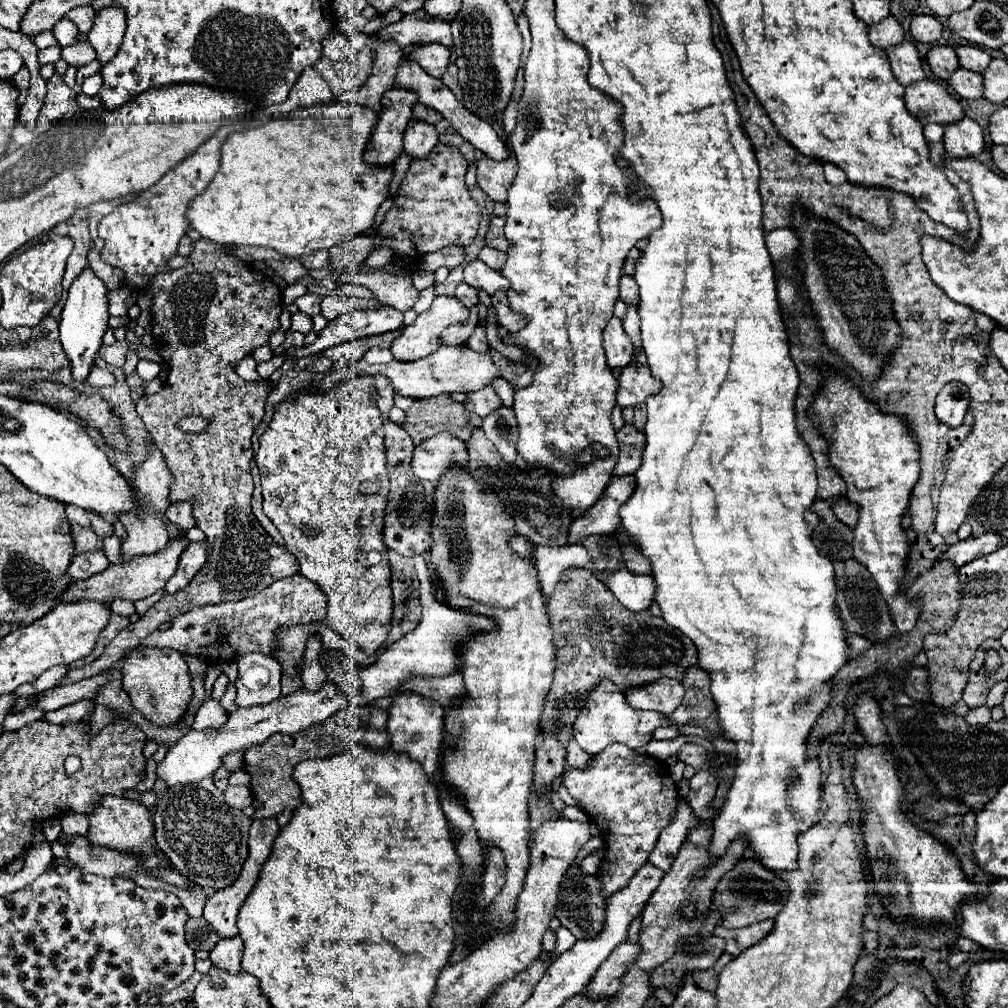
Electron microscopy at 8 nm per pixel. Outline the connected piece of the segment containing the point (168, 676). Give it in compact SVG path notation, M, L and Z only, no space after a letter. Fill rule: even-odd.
M140 648L128 652L128 656L122 660L122 682L126 692L130 694L130 700L138 712L146 720L150 720L156 726L174 726L180 722L184 712L188 710L188 704L192 702L192 678L188 672L188 664L184 658L180 658L180 652L176 650L158 650L152 648L148 652L140 652Z

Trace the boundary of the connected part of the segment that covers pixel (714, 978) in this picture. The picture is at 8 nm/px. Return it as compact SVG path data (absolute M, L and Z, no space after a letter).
M722 954L722 956L718 958L718 962L716 962L712 968L692 972L694 984L696 984L698 988L702 988L702 990L710 990L710 992L714 992L714 990L716 990L716 984L718 984L718 974L722 972L722 968L724 968L730 960L732 960L732 956Z

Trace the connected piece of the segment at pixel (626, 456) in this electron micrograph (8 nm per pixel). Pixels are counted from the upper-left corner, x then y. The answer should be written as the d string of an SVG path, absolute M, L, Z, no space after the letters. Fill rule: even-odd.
M626 424L622 430L616 432L616 438L618 438L618 446L620 446L620 456L618 456L616 468L612 472L616 476L634 474L642 464L646 436L642 430L634 428L632 424Z

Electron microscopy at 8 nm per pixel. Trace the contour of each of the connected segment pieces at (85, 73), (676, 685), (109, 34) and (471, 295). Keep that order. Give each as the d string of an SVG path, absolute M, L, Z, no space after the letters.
M92 60L90 64L84 64L84 66L80 66L80 68L78 68L78 76L76 76L76 86L80 88L80 84L82 84L82 82L84 82L88 76L96 74L96 72L100 70L100 66L102 66L102 64L100 64L98 60Z
M660 678L654 684L648 684L644 688L634 688L626 694L628 704L632 708L640 710L656 710L660 714L674 712L684 698L684 688L678 680L672 678Z
M120 6L102 8L96 14L94 26L88 34L88 42L96 48L96 58L106 64L116 56L126 32L126 14Z
M464 282L456 288L454 296L456 296L456 298L458 298L466 308L470 308L470 306L476 306L476 304L478 304L478 292L476 292L476 288L472 288L472 286L464 284Z

